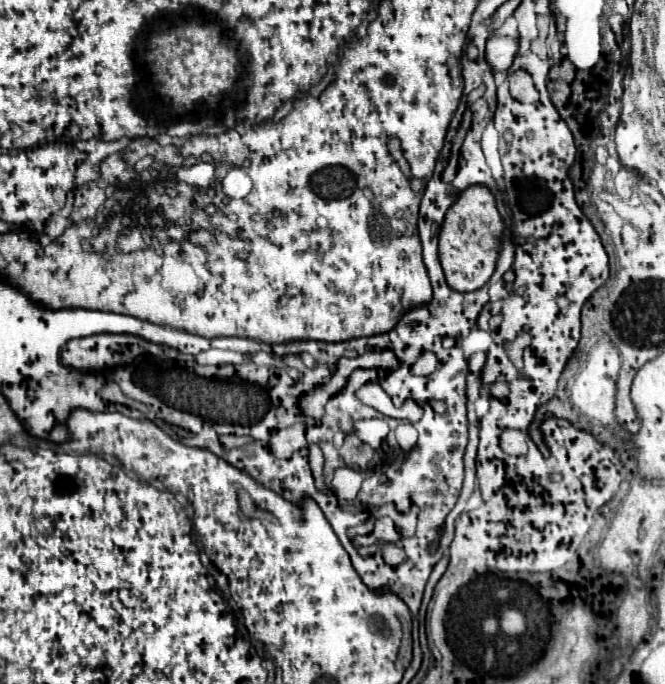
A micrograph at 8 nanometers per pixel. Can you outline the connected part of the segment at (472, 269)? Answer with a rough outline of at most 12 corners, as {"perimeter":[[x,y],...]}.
{"perimeter":[[485,186],[467,188],[439,234],[447,284],[489,282],[503,220]]}

